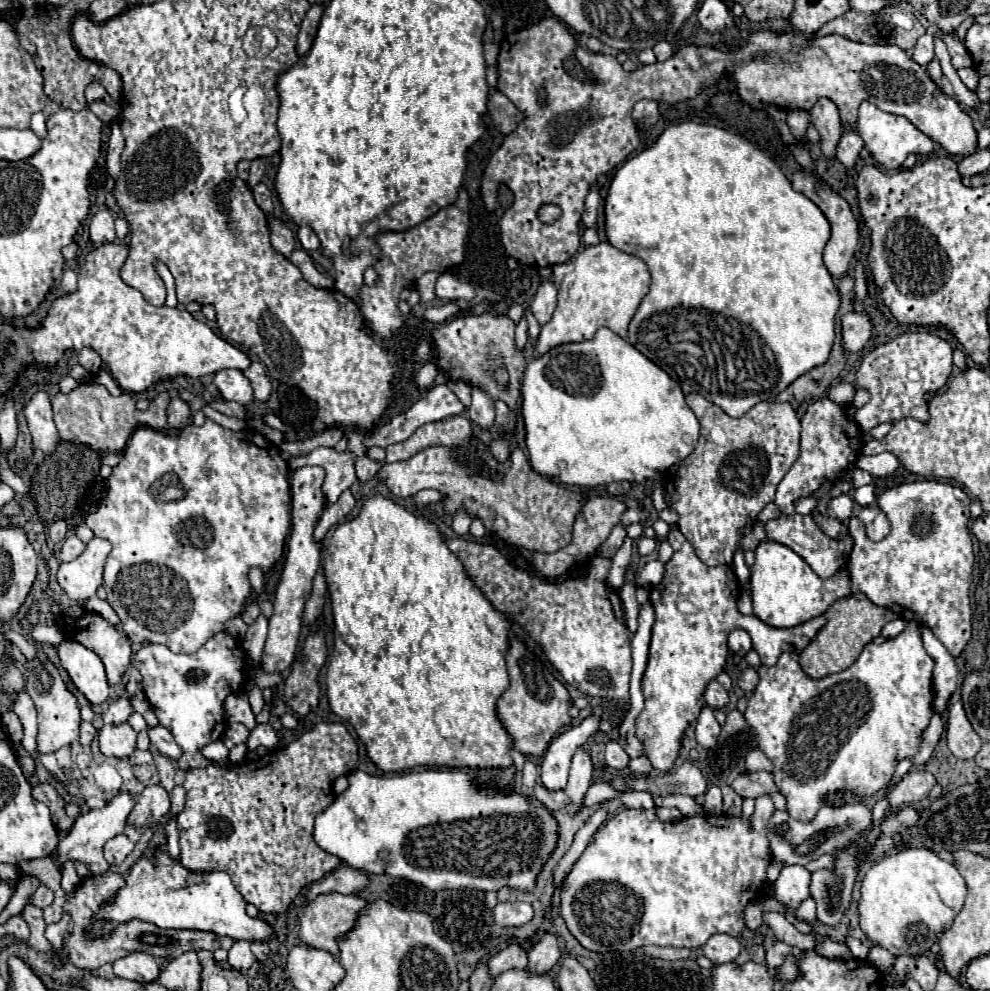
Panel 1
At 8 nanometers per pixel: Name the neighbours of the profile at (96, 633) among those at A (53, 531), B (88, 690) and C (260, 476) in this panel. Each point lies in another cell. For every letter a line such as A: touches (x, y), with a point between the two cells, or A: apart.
A: apart
B: touches (96, 654)
C: touches (127, 636)

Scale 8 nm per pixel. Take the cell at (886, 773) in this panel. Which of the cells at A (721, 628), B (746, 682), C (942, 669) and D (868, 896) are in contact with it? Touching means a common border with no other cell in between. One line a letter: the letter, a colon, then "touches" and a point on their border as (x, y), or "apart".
A: touches (778, 658)
B: touches (758, 681)
C: touches (932, 667)
D: apart

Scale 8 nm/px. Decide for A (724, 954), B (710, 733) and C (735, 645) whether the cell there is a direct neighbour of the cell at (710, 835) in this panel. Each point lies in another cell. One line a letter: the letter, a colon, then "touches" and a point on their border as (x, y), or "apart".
A: touches (719, 933)
B: apart
C: apart

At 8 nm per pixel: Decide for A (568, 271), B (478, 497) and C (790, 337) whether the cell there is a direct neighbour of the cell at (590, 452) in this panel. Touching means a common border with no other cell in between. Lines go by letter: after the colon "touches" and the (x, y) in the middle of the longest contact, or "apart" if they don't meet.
A: touches (585, 340)
B: touches (546, 477)
C: touches (657, 365)

